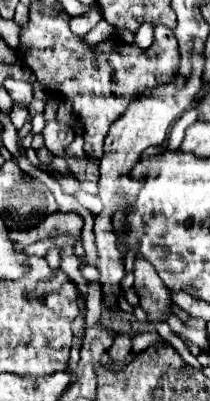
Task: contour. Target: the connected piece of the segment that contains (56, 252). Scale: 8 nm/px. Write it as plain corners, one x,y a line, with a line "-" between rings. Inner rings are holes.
52,246
52,248
48,250
48,254
46,254
46,262
50,264
50,268
52,268
54,272
60,270
60,260
62,260
62,248
60,248
60,246

